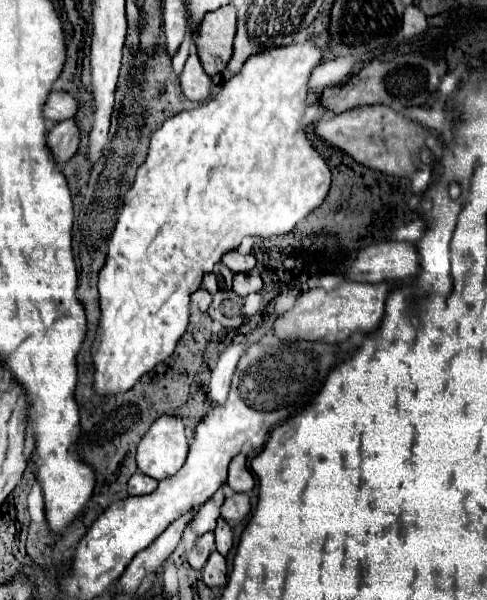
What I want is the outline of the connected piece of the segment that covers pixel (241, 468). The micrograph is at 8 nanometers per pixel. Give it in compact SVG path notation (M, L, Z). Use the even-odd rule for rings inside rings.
M236 454L230 462L228 468L228 480L226 484L234 490L234 492L250 492L254 488L254 476L248 470L246 464L246 454Z

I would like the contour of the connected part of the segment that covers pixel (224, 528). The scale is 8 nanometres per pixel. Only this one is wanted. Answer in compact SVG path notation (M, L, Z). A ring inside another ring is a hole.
M218 518L218 526L216 526L214 534L216 534L216 550L222 556L226 556L228 550L232 548L232 530L224 518Z

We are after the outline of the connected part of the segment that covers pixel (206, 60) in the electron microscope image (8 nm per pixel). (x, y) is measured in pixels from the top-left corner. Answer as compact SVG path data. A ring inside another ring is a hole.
M232 4L204 16L200 32L196 34L194 42L204 72L208 72L208 76L216 76L226 68L232 56L234 32L236 32L236 8Z

